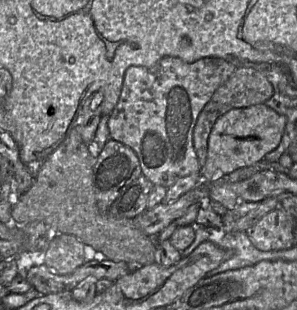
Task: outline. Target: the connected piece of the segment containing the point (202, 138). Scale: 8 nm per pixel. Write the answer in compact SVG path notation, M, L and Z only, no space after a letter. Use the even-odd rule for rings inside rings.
M237 66L230 77L217 88L209 102L201 110L193 131L193 146L196 151L200 169L206 163L208 141L216 120L235 108L246 108L256 104L264 104L273 95L273 86L259 70L248 66Z

